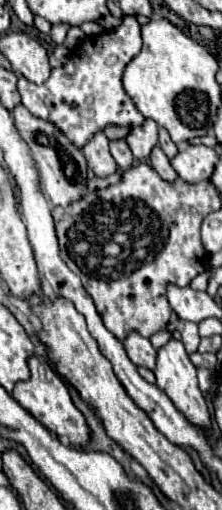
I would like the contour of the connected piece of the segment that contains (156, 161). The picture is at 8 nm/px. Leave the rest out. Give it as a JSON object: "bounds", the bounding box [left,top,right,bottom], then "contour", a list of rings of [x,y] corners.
{"bounds":[151,146,177,182],"contour":[[[155,146],[153,152],[151,152],[151,166],[155,168],[155,172],[157,172],[163,180],[167,180],[167,182],[177,180],[177,172],[173,170],[169,158],[163,154],[163,150],[161,150],[159,146]]]}

